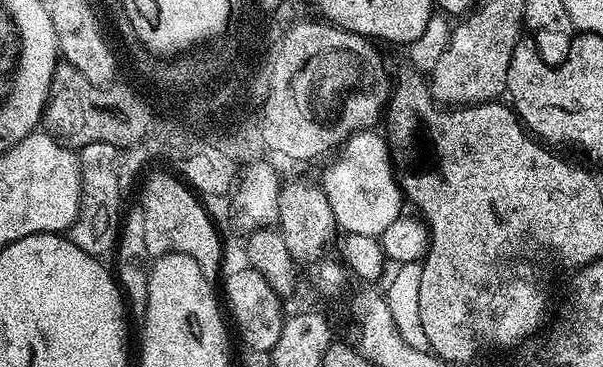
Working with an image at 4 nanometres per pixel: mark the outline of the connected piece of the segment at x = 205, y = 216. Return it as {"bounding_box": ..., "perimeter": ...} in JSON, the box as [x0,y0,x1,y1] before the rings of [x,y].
{"bounding_box":[140,171,222,281],"perimeter":[[[162,171],[152,173],[142,184],[140,207],[144,210],[144,238],[151,257],[169,252],[188,254],[188,258],[196,258],[196,266],[204,270],[209,280],[217,281],[222,244],[205,206],[201,204],[203,201],[173,171]]]}

